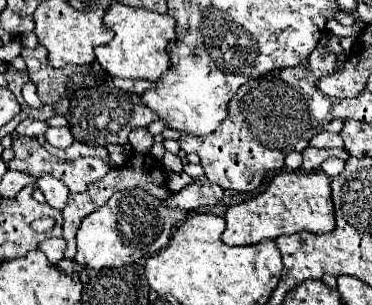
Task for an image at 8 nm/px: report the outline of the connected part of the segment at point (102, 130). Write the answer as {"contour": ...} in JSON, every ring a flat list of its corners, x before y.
{"contour":[[106,81,102,87,74,91,70,97,70,107,68,107,66,119,68,119,68,127,76,141,86,143,86,145,106,147,108,143,124,145,128,139,128,133,132,129,150,125,152,121,158,119,158,115,152,109,146,109,146,105,142,105,142,99,136,93,126,93,126,91,114,89,114,85,110,85]]}

